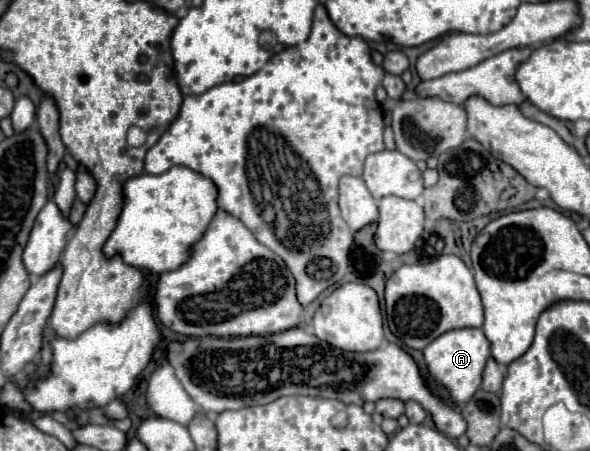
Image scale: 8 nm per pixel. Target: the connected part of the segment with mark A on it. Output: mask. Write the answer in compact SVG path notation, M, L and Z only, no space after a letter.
M462 328L444 332L424 348L424 360L428 364L430 374L438 384L450 390L452 402L456 404L464 404L480 388L482 372L488 358L490 358L490 342L480 328Z

